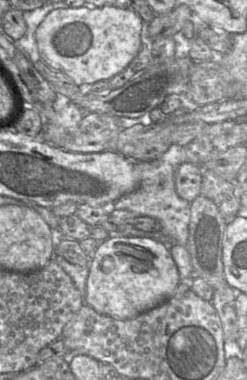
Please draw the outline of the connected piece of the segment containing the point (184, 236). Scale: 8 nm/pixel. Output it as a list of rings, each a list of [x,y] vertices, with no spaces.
[[[156,159],[152,161],[133,161],[134,168],[137,172],[137,175],[140,180],[140,186],[128,193],[120,197],[117,201],[114,202],[114,205],[109,207],[110,212],[114,209],[119,210],[128,210],[131,211],[137,216],[149,216],[156,219],[161,226],[161,234],[170,240],[174,244],[178,244],[181,246],[185,246],[189,236],[189,222],[190,222],[190,203],[184,199],[182,199],[176,192],[175,188],[175,171],[177,166],[173,166],[172,164]]]

